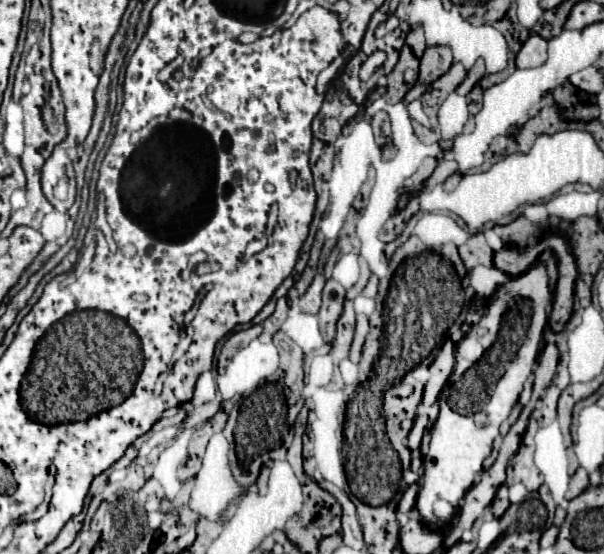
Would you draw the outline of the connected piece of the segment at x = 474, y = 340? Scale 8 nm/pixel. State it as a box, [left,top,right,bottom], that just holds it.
[416,263,550,525]

